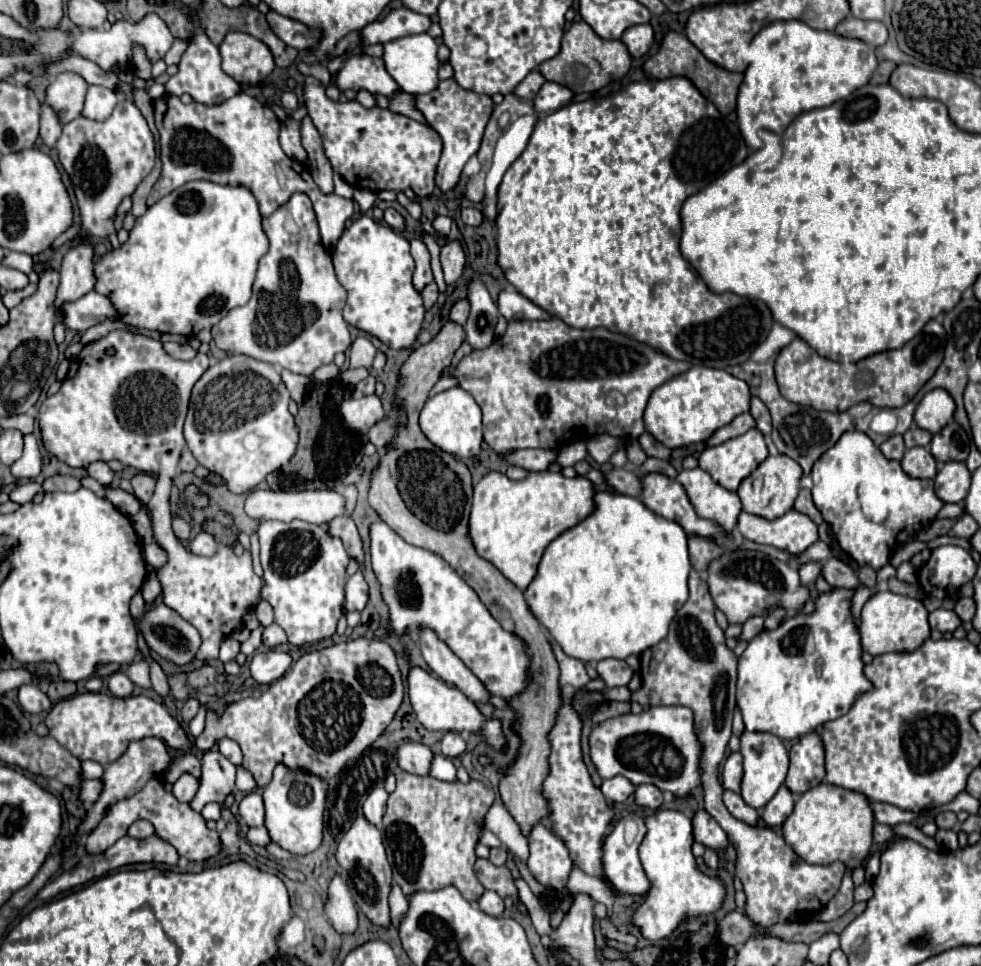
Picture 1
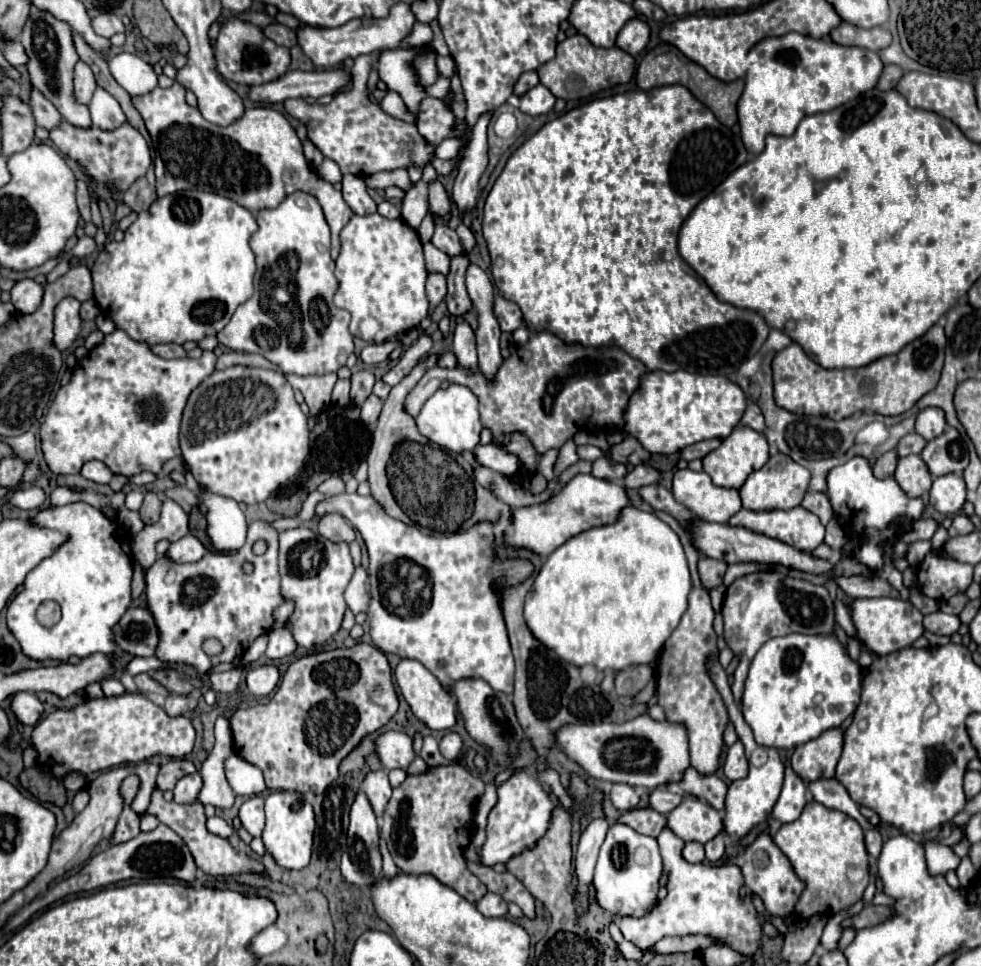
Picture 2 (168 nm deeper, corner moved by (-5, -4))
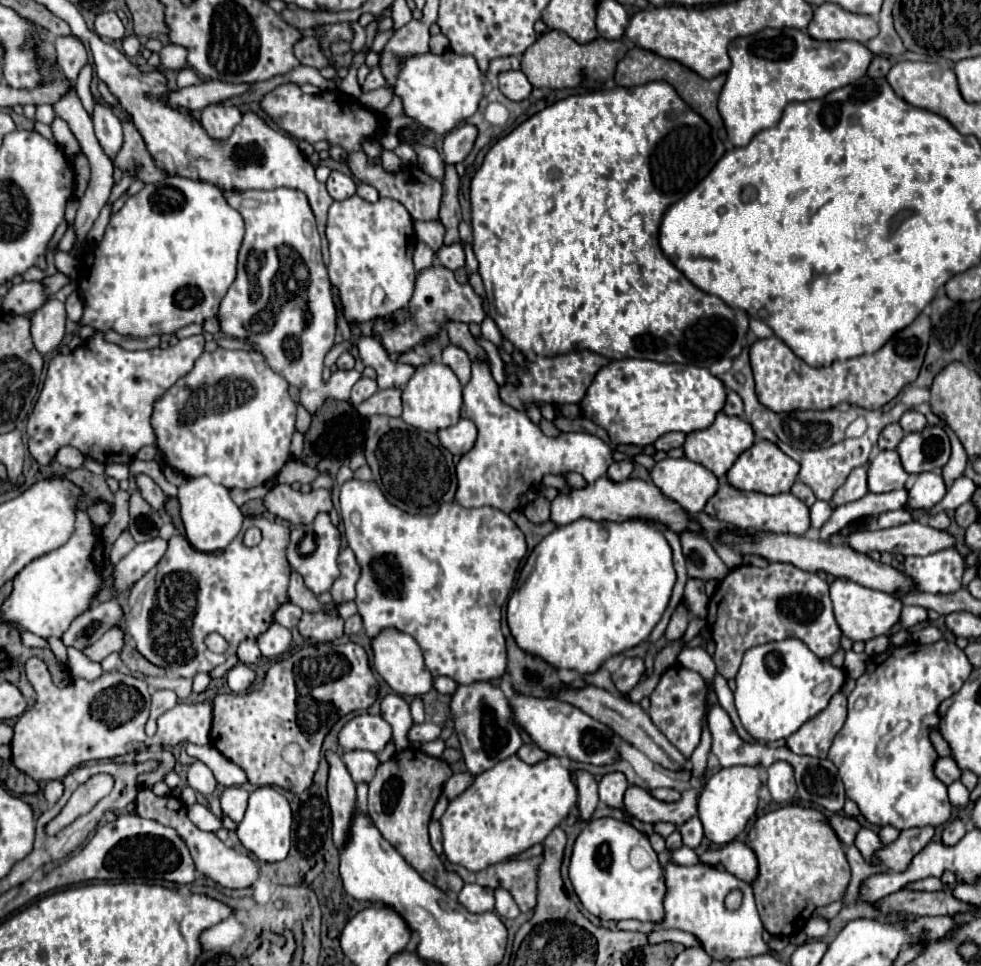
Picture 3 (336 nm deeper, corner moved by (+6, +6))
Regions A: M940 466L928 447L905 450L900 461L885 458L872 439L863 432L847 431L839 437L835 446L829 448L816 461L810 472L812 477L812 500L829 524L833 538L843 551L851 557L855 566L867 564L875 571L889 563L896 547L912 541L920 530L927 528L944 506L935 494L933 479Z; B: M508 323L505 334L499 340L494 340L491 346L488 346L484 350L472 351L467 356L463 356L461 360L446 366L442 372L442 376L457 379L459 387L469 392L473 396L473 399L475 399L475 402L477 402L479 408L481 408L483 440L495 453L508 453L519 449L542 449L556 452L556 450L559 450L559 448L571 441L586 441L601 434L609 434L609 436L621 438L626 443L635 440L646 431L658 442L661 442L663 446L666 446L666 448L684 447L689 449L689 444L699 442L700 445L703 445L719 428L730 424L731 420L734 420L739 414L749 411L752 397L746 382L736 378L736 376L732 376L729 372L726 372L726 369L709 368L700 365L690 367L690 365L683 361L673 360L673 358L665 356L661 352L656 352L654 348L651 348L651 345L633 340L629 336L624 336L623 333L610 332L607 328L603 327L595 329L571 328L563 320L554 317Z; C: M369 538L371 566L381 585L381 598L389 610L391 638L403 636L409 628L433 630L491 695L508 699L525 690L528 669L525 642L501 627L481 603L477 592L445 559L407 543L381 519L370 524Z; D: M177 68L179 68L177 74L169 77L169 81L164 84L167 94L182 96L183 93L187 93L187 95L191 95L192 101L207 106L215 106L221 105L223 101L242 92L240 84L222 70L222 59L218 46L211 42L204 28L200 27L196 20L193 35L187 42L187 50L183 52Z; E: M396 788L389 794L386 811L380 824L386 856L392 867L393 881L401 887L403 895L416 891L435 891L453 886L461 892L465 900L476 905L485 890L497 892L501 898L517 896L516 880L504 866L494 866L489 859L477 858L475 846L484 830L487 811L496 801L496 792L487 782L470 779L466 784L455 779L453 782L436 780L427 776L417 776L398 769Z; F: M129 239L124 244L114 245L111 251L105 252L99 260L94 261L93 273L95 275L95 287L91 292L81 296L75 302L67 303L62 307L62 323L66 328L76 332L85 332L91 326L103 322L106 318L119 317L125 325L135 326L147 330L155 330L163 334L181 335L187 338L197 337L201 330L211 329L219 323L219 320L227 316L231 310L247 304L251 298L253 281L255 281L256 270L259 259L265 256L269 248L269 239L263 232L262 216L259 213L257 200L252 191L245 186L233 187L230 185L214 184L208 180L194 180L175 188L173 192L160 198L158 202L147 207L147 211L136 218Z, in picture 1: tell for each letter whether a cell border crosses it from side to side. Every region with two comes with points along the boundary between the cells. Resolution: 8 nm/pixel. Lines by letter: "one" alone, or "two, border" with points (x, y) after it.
A: two, border (900, 461), (900, 467), (908, 475), (916, 478), (932, 479)
B: two, border (689, 366), (686, 370), (661, 383), (650, 394), (642, 413), (645, 431)
C: one
D: one
E: two, border (478, 858), (474, 862), (473, 868), (479, 883), (485, 889)
F: two, border (93, 289), (110, 301), (116, 316)

